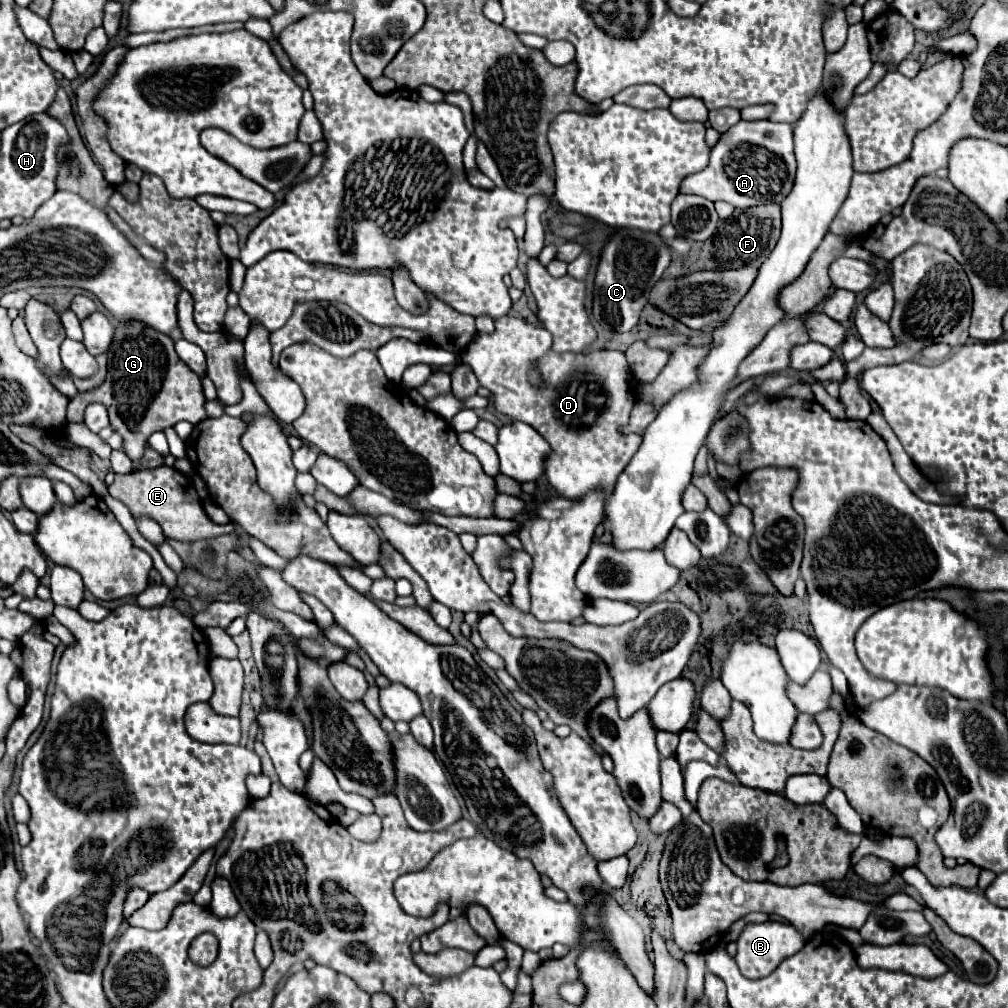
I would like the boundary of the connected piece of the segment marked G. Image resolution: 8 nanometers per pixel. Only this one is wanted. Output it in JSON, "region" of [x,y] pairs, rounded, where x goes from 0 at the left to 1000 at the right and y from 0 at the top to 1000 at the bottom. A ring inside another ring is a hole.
{"region":[[[117,320],[115,322],[115,336],[111,338],[111,348],[107,348],[107,374],[103,382],[99,382],[93,388],[77,390],[75,396],[69,396],[67,402],[67,418],[75,418],[75,406],[85,406],[89,400],[101,400],[107,404],[109,410],[109,422],[115,430],[123,434],[123,447],[131,457],[137,457],[142,451],[147,434],[154,428],[163,428],[165,424],[175,422],[177,418],[188,418],[198,420],[202,418],[204,406],[204,394],[200,388],[198,374],[175,352],[173,338],[167,332],[159,332],[157,328],[151,328],[149,324],[143,324],[141,320]]]}

